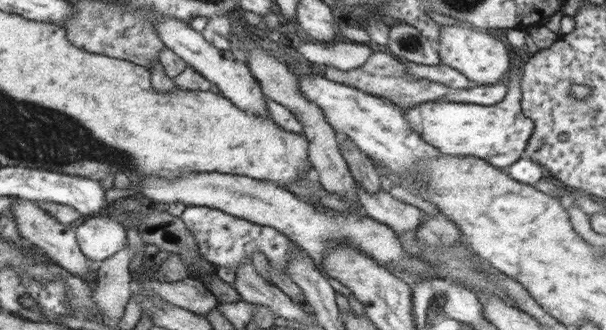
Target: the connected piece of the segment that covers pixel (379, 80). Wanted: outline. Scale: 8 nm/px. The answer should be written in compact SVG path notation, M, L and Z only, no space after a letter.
M383 52L373 53L360 68L354 70L340 70L333 66L323 67L322 74L326 79L337 81L350 85L352 88L361 89L362 92L370 93L391 101L400 108L412 108L420 103L434 102L440 100L449 93L448 85L440 84L428 79L415 79L410 73L409 68L402 63L402 60L397 58L394 54L387 54Z

